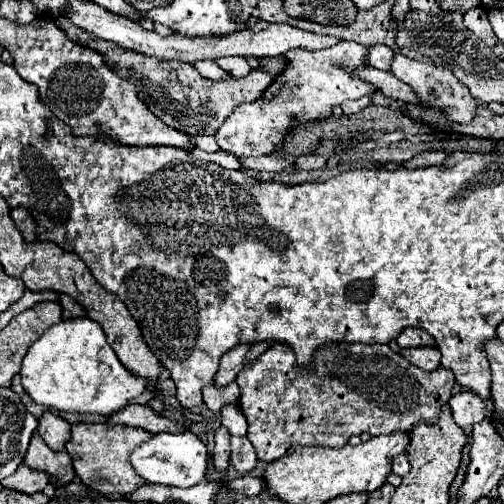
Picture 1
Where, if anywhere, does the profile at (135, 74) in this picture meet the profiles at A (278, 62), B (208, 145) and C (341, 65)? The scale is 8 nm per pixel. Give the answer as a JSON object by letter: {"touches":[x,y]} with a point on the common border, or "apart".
{"A":{"touches":[266,72]},"B":{"touches":[202,134]},"C":{"touches":[243,103]}}

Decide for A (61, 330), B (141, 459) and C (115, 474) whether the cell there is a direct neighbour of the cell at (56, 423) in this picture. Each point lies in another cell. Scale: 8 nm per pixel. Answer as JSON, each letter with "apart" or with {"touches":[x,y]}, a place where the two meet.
{"A":{"touches":[52,410]},"B":"apart","C":{"touches":[70,436]}}

